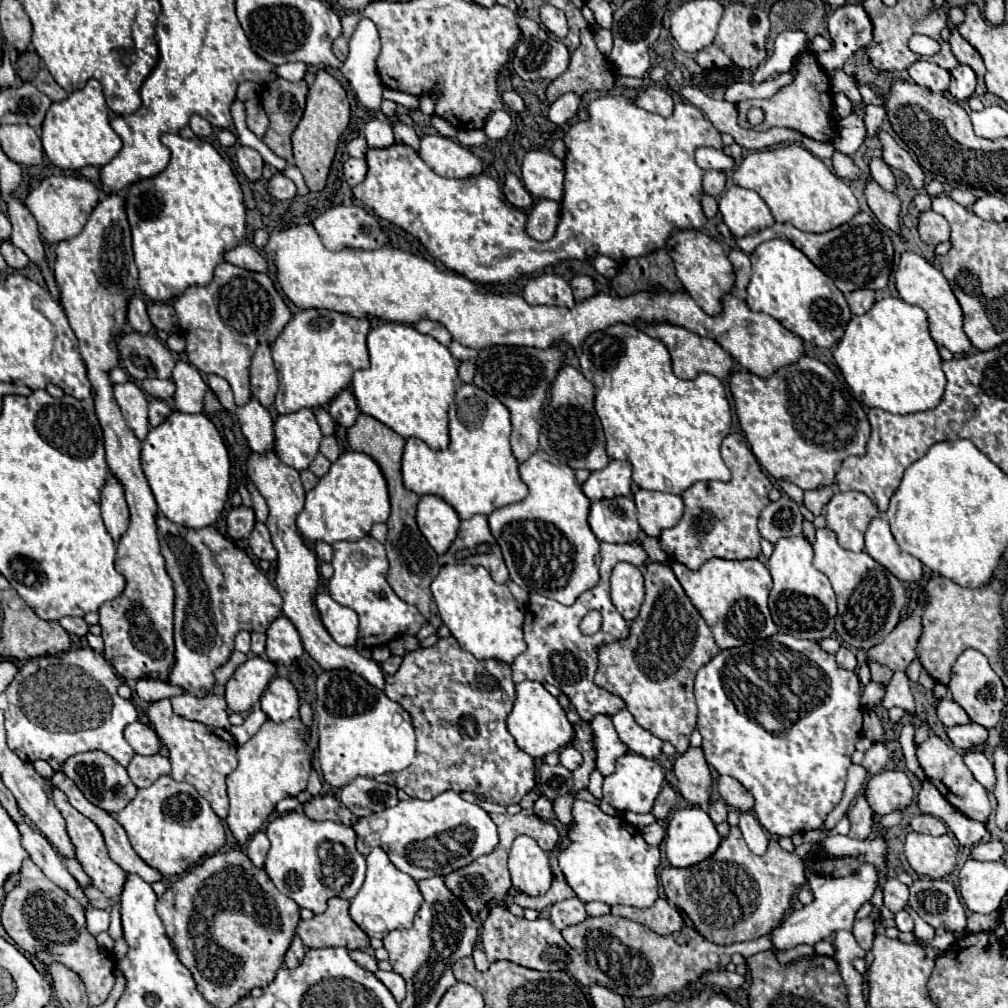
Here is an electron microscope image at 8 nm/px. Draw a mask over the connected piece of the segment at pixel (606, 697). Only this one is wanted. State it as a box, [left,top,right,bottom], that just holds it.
[511,543,649,723]

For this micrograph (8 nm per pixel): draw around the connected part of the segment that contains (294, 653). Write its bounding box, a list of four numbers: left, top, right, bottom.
[267,617,303,665]

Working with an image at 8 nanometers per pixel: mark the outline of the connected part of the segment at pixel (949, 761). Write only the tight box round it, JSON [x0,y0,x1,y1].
[917,735,989,821]

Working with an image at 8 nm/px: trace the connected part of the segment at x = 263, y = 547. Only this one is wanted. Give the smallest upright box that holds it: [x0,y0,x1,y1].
[249,523,277,561]

